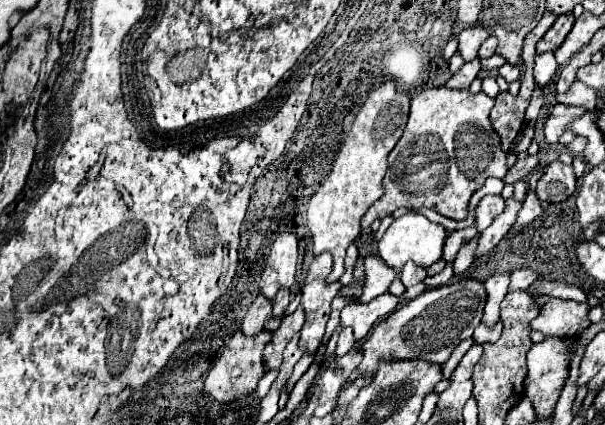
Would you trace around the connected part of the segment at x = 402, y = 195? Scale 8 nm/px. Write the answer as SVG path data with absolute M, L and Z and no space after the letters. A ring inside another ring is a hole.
M433 87L425 89L411 99L411 111L407 127L389 153L389 169L383 179L385 193L369 207L369 211L361 219L361 227L369 227L377 217L383 219L391 215L399 207L413 207L413 209L433 209L449 219L465 219L469 215L469 199L477 189L483 187L487 177L505 177L507 161L505 151L501 149L499 137L489 123L489 111L493 107L493 99L483 91L471 95L469 91L455 91L449 87Z

